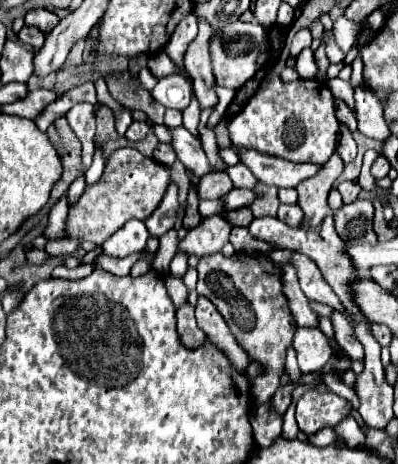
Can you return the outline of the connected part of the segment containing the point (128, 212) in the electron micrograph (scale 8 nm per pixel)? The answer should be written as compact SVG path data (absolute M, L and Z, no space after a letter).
M121 148L109 156L99 184L87 186L83 196L79 198L79 204L69 210L67 234L101 246L131 218L145 220L147 216L151 216L159 202L163 200L167 186L169 186L169 168L157 164L151 158L145 158L135 148Z

